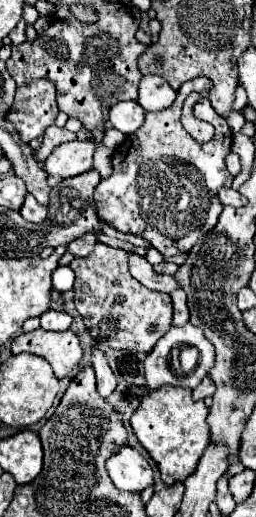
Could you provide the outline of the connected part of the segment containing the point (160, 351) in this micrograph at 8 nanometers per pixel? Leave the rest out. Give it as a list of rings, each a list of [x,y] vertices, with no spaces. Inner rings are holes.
[[[186,323],[182,327],[172,325],[170,331],[154,345],[154,349],[146,355],[144,359],[144,379],[146,379],[146,389],[148,391],[156,391],[164,385],[172,385],[172,387],[188,387],[194,389],[206,375],[210,369],[210,363],[214,363],[214,347],[210,347],[210,343],[206,343],[206,337],[202,335],[202,331],[198,327],[194,327],[192,323]],[[184,347],[194,347],[198,349],[198,363],[192,371],[182,369],[180,363],[180,353]]]

